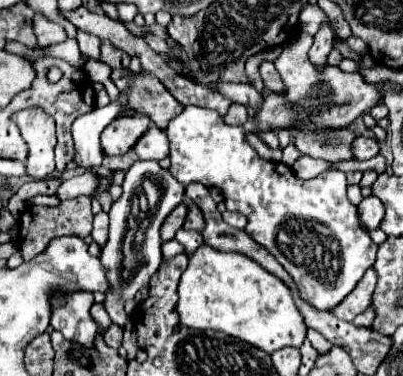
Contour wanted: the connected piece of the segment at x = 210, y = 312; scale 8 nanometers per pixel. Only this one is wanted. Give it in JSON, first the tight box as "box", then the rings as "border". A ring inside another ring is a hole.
{"box":[179,244,307,354],"border":[[[201,244],[189,258],[189,266],[179,282],[181,324],[195,330],[219,330],[239,338],[267,354],[293,346],[301,348],[307,326],[297,310],[291,290],[255,260],[237,252],[221,252]]]}

